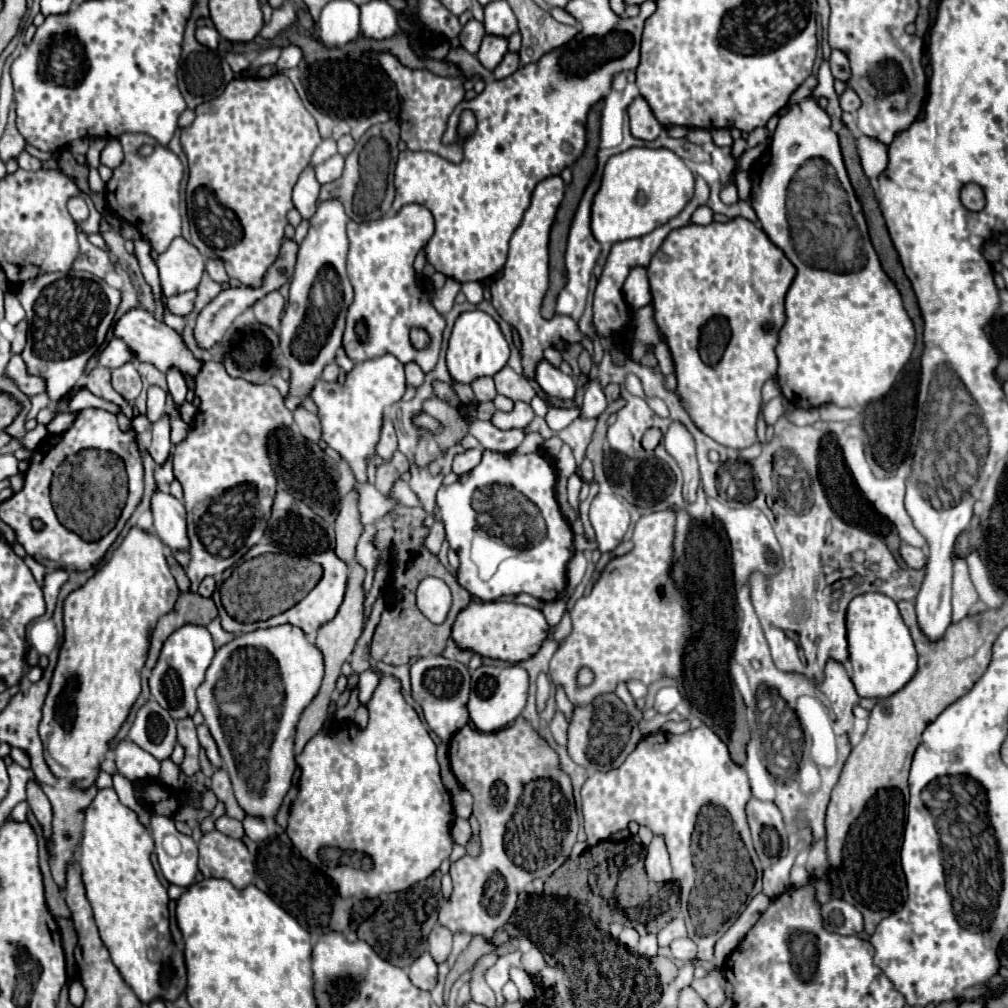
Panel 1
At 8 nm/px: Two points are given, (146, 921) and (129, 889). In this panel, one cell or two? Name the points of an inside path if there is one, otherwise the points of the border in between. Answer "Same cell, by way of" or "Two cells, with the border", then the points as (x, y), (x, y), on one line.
Same cell, by way of (145, 905)

